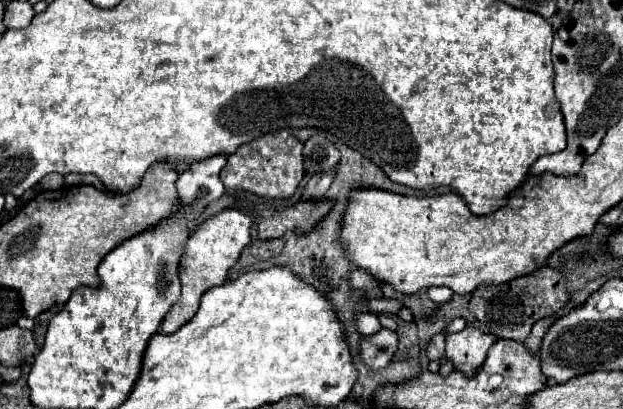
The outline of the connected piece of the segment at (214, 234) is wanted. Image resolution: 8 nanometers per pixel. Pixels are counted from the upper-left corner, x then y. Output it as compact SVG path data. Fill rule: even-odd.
M228 208L216 216L210 216L200 226L200 230L196 230L194 236L188 238L184 252L180 256L180 264L178 264L178 276L180 276L180 284L182 284L180 298L170 308L170 312L164 316L164 320L160 324L162 334L174 334L178 328L182 328L196 314L202 294L206 290L210 290L212 286L224 284L230 266L238 260L244 246L250 242L250 230L252 230L250 216L242 210Z

